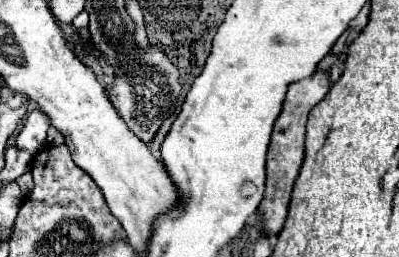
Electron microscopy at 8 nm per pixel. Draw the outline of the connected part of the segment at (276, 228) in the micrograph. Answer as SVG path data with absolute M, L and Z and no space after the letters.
M317 71L315 75L291 83L289 91L287 91L287 99L283 105L283 111L279 115L279 119L275 121L273 127L273 135L271 135L271 143L269 143L269 151L267 151L267 181L265 181L265 195L263 201L259 205L259 213L263 217L263 233L265 235L277 235L287 219L287 211L289 211L289 201L291 201L291 189L293 183L297 179L297 173L301 169L303 157L305 157L305 123L307 123L307 115L309 111L323 101L323 97L327 95L327 91L331 89L331 81L327 73Z

